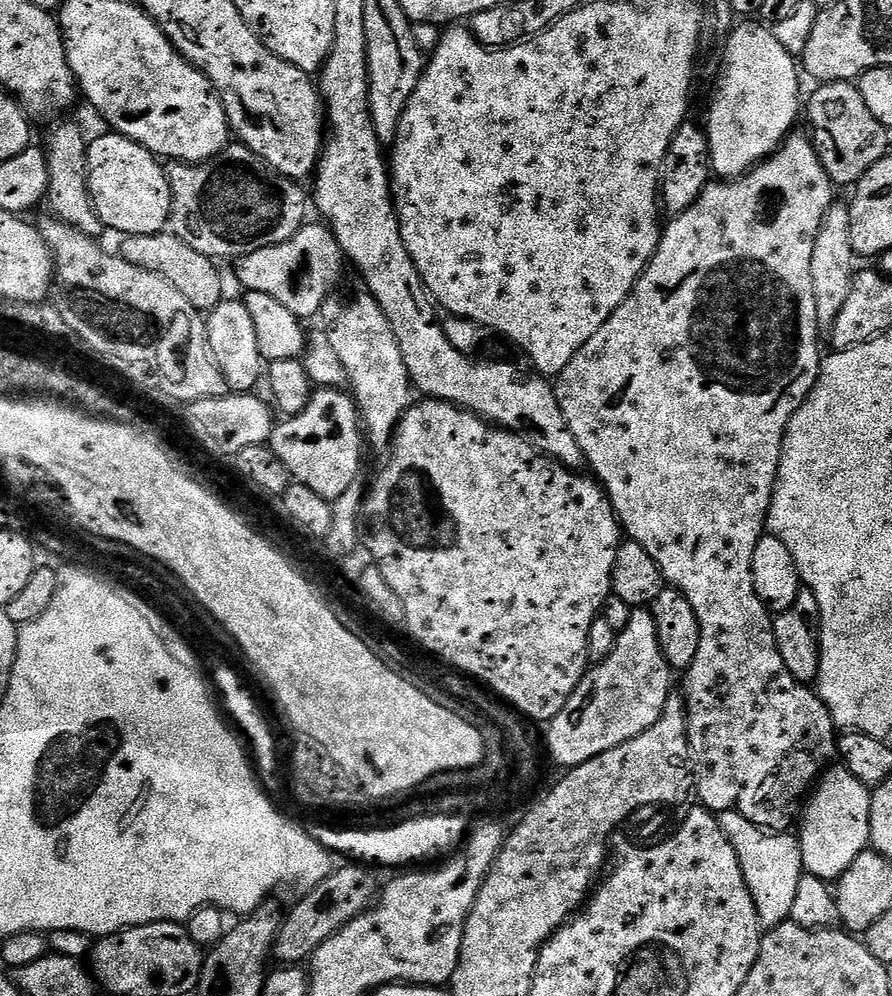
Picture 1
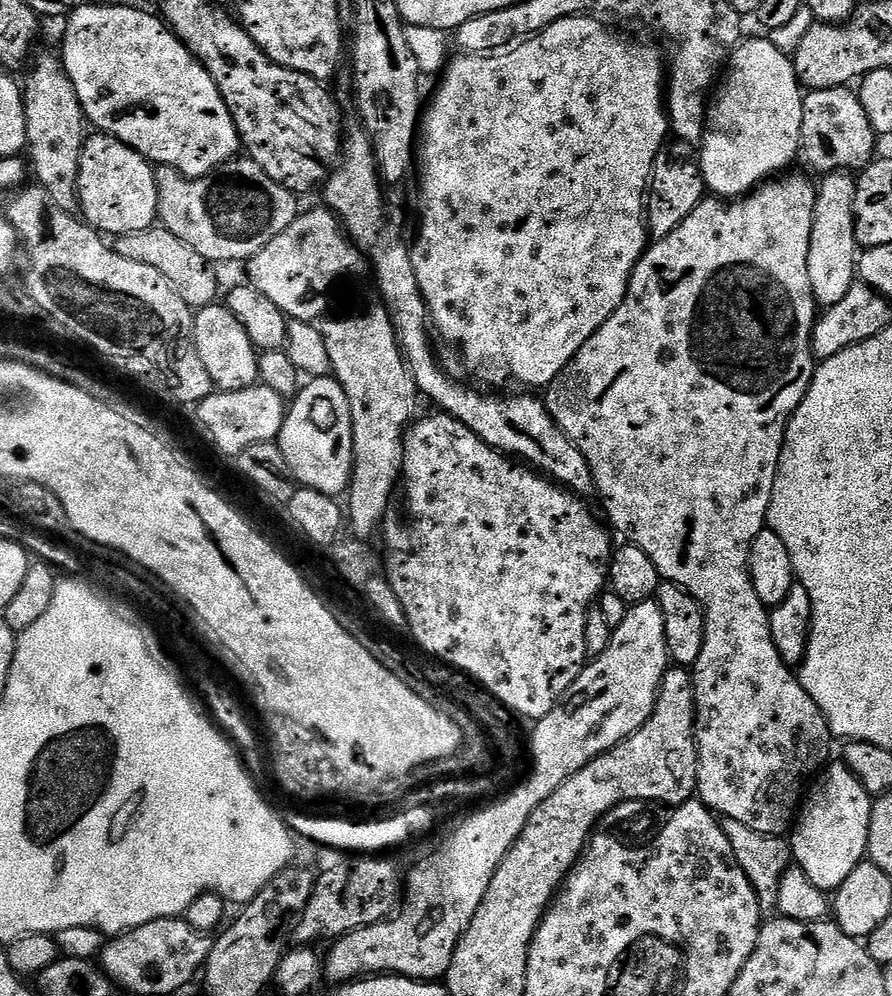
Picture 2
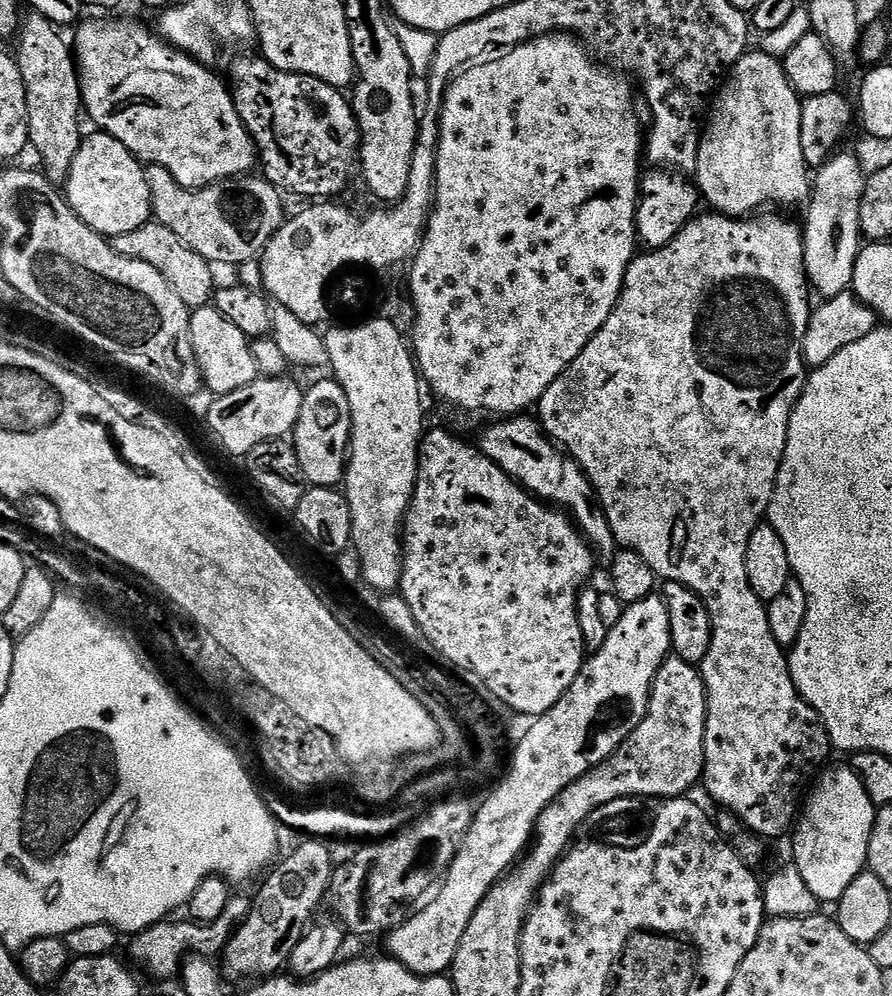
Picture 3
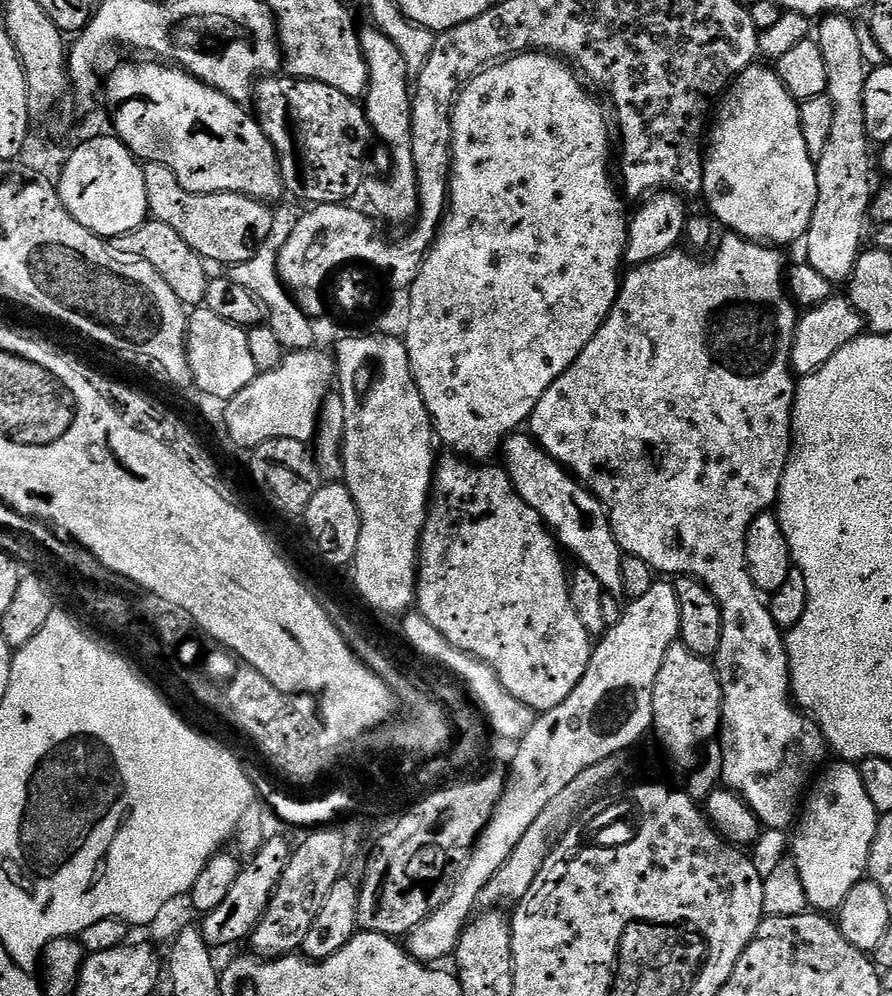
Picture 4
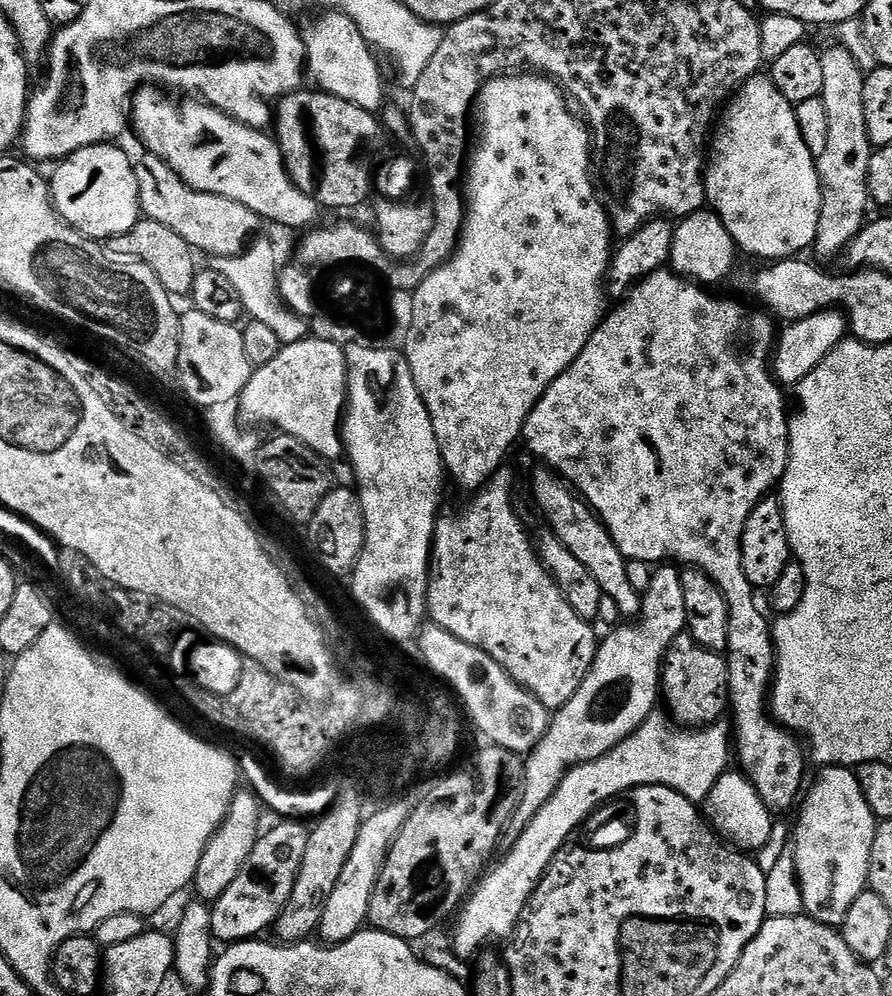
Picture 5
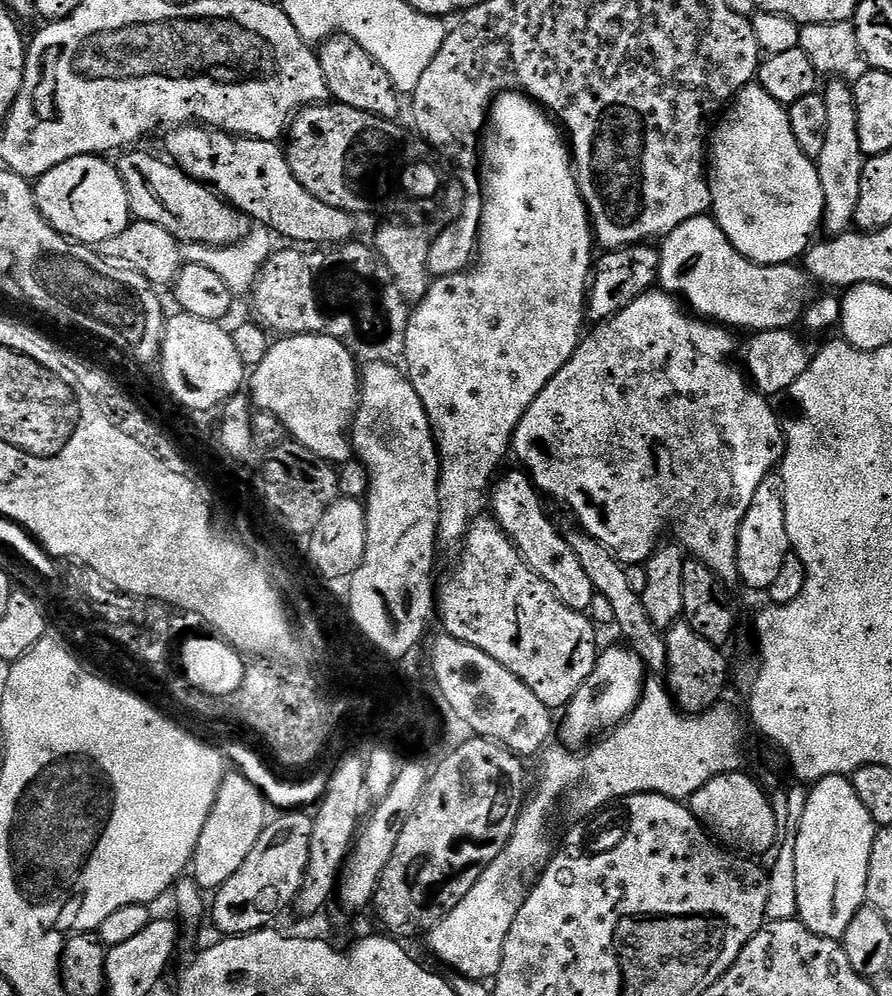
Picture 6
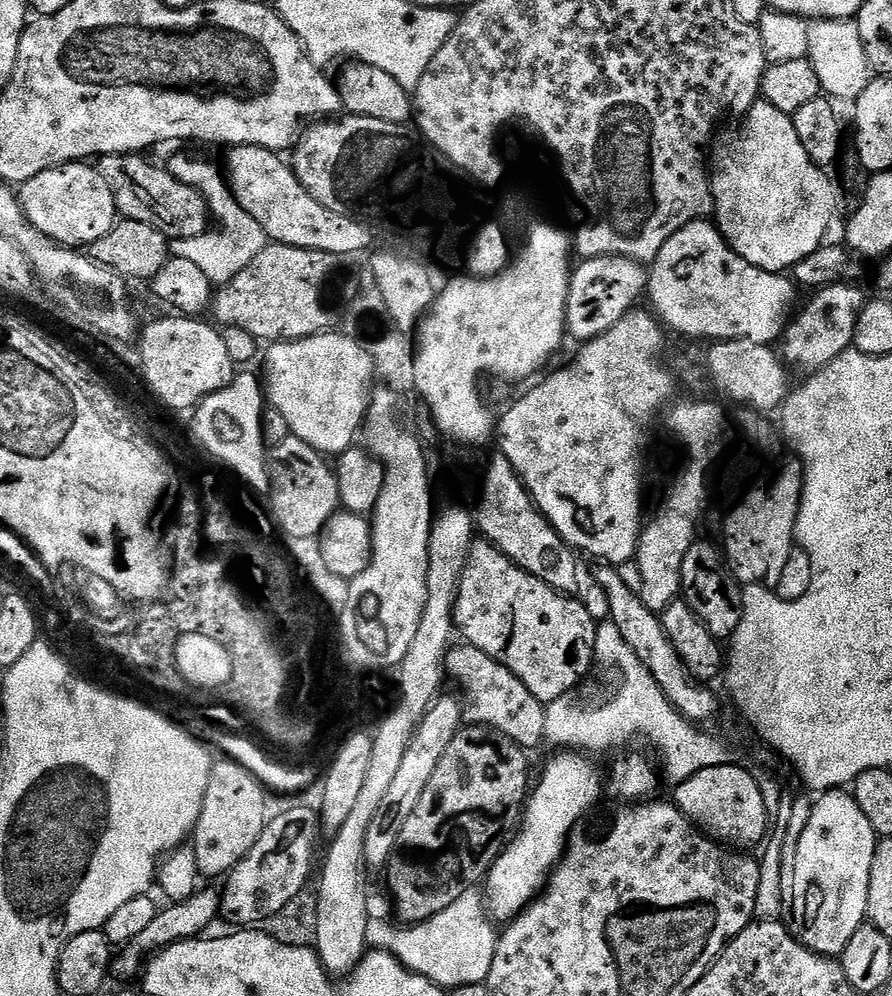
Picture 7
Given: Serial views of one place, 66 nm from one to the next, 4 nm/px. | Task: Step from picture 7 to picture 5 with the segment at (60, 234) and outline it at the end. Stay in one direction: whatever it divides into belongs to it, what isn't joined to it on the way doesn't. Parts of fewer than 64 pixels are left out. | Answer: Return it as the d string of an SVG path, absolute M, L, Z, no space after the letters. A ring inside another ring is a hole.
M112 142L86 146L74 154L65 156L55 165L56 173L50 176L50 191L52 205L56 212L72 228L77 228L84 236L89 236L97 242L106 242L115 236L126 234L130 226L137 224L142 218L140 210L140 195L138 194L138 178L133 157L128 157Z

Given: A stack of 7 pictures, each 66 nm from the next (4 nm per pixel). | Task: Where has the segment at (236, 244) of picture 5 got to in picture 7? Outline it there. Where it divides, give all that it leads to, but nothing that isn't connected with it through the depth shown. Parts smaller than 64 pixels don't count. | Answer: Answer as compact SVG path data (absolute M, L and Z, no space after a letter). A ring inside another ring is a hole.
M144 154L99 157L100 173L108 179L116 193L116 207L125 220L146 222L173 241L198 238L209 231L210 213L204 195L194 186L174 178L167 167L151 164Z

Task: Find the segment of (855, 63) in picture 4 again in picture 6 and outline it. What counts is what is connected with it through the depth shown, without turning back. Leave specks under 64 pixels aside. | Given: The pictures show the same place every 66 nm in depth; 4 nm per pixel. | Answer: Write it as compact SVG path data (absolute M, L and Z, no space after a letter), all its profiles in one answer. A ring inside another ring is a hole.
M832 78L822 95L826 102L826 146L815 161L824 195L823 231L829 237L840 236L853 227L858 210L858 194L862 190L862 170L865 155L858 140L858 110L853 85L845 79Z

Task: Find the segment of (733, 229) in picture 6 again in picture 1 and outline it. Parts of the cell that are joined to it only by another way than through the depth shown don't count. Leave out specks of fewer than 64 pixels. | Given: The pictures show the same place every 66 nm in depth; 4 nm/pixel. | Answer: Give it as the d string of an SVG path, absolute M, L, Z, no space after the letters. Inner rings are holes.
M740 22L729 34L706 123L708 157L717 177L743 176L788 139L795 129L792 127L796 115L802 112L800 76L797 57L791 56L786 46L778 42L771 27L760 22Z

